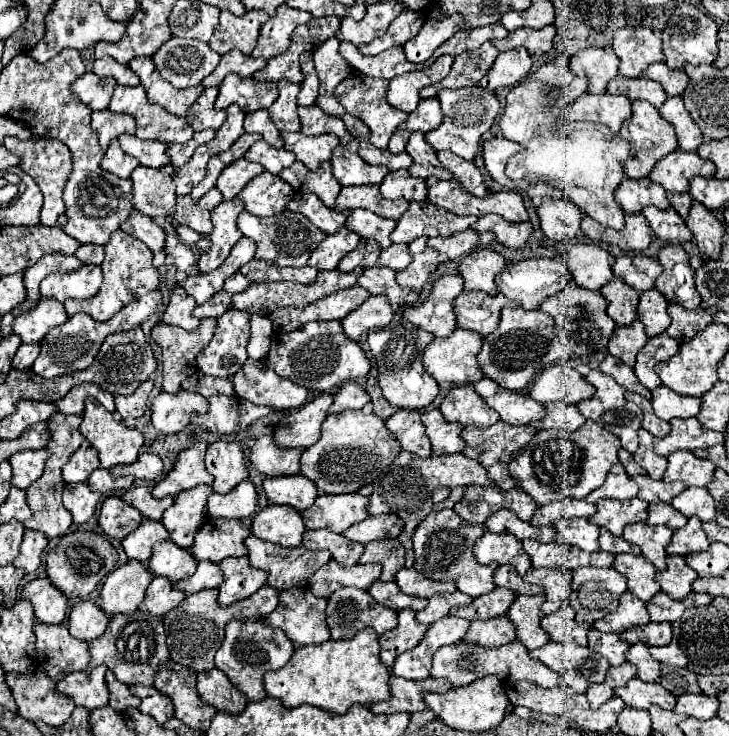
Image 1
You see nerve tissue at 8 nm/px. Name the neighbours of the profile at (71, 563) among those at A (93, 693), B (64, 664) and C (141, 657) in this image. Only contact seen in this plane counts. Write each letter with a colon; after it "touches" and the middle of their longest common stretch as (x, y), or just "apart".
A: apart
B: apart
C: apart

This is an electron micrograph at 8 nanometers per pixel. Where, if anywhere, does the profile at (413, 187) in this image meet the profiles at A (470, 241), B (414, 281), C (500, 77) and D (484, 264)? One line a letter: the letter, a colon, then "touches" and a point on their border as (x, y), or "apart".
A: apart
B: apart
C: apart
D: apart

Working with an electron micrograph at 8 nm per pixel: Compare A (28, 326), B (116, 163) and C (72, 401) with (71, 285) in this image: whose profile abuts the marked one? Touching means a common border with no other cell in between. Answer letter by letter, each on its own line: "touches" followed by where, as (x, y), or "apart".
A: touches (52, 299)
B: apart
C: apart

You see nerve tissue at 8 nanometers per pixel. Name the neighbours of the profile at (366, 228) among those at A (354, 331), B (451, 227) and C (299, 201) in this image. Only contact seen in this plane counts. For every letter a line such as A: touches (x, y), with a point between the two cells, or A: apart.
A: apart
B: touches (391, 232)
C: touches (346, 220)

